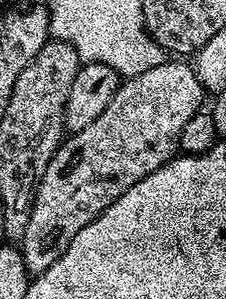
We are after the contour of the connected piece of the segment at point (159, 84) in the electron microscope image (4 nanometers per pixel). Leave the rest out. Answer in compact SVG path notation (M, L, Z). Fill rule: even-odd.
M166 60L155 68L147 68L147 72L139 72L139 76L124 79L118 85L115 96L111 96L111 104L103 108L103 113L92 124L87 124L87 128L72 131L69 139L54 149L53 158L37 185L31 221L19 244L23 264L30 275L47 272L47 268L51 268L51 264L55 264L59 256L67 252L67 244L71 244L77 233L91 224L91 220L98 218L113 201L123 196L131 184L143 180L143 176L155 172L155 168L178 153L177 141L179 132L183 132L183 124L198 114L202 109L201 101L207 97L205 87L197 78L196 69L185 62L188 61Z

